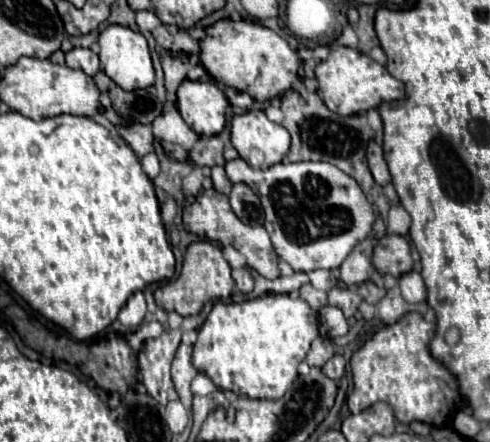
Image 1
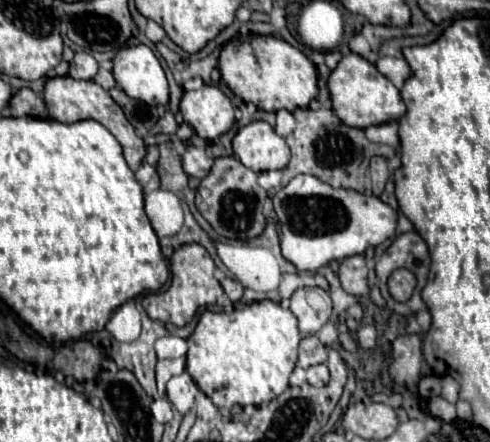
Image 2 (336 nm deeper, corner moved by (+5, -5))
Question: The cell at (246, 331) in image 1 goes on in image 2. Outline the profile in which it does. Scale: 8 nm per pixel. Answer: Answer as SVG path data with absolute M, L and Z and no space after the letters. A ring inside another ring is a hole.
M259 301L253 305L237 307L231 313L205 311L187 339L187 373L197 381L197 387L219 407L229 409L231 405L261 405L279 397L289 387L289 375L297 365L297 349L301 343L301 331L297 329L297 317L283 309L275 301Z

